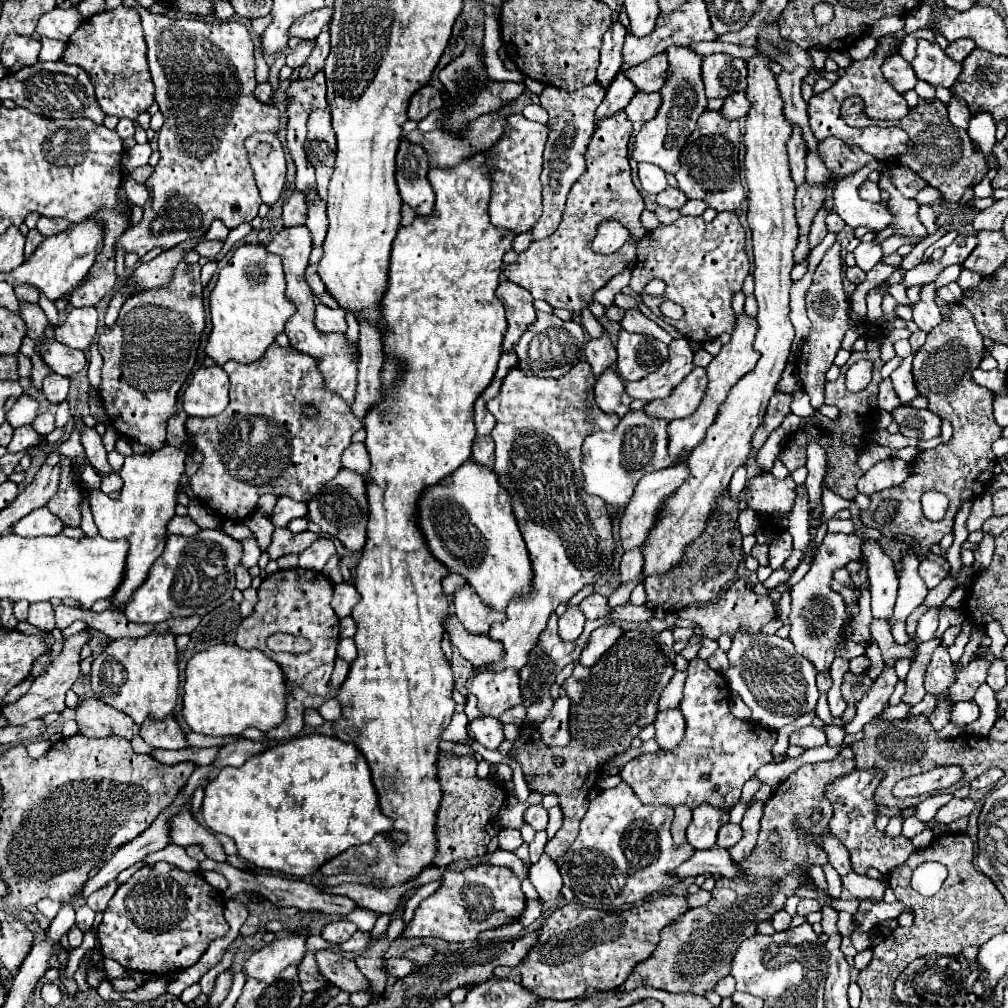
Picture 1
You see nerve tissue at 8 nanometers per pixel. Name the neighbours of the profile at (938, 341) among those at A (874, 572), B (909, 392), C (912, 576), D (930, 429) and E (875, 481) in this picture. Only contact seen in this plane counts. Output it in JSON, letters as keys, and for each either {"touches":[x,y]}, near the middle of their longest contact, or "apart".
{"A":{"touches":[888,555]},"B":{"touches":[912,375]},"C":{"touches":[909,552]},"D":{"touches":[934,413]},"E":{"touches":[894,486]}}

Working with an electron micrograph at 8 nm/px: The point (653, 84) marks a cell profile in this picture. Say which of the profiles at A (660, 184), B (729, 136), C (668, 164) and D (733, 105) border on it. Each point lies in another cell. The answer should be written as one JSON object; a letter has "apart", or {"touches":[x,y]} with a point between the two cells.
{"A":"apart","B":"apart","C":{"touches":[666,71]},"D":"apart"}

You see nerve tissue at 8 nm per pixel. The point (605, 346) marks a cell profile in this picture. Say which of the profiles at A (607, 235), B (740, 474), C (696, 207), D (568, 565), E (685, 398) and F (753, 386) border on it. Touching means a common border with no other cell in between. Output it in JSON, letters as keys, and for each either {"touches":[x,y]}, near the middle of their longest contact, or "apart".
{"A":"apart","B":"apart","C":"apart","D":{"touches":[589,366]},"E":"apart","F":"apart"}

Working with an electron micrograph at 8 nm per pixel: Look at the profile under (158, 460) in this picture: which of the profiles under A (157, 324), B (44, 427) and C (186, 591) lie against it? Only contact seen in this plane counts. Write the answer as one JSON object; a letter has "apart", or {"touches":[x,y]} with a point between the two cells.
{"A":{"touches":[159,449]},"B":"apart","C":{"touches":[147,574]}}

